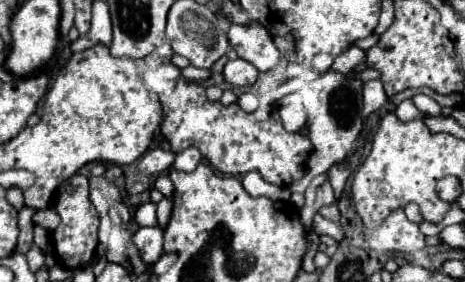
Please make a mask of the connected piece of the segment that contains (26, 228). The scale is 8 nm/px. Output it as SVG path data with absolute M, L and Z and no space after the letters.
M24 207L18 213L18 225L20 225L20 237L18 237L18 247L16 247L18 253L26 253L28 251L28 245L32 245L32 231L34 231L32 215L34 213L36 211L30 209L30 207Z

